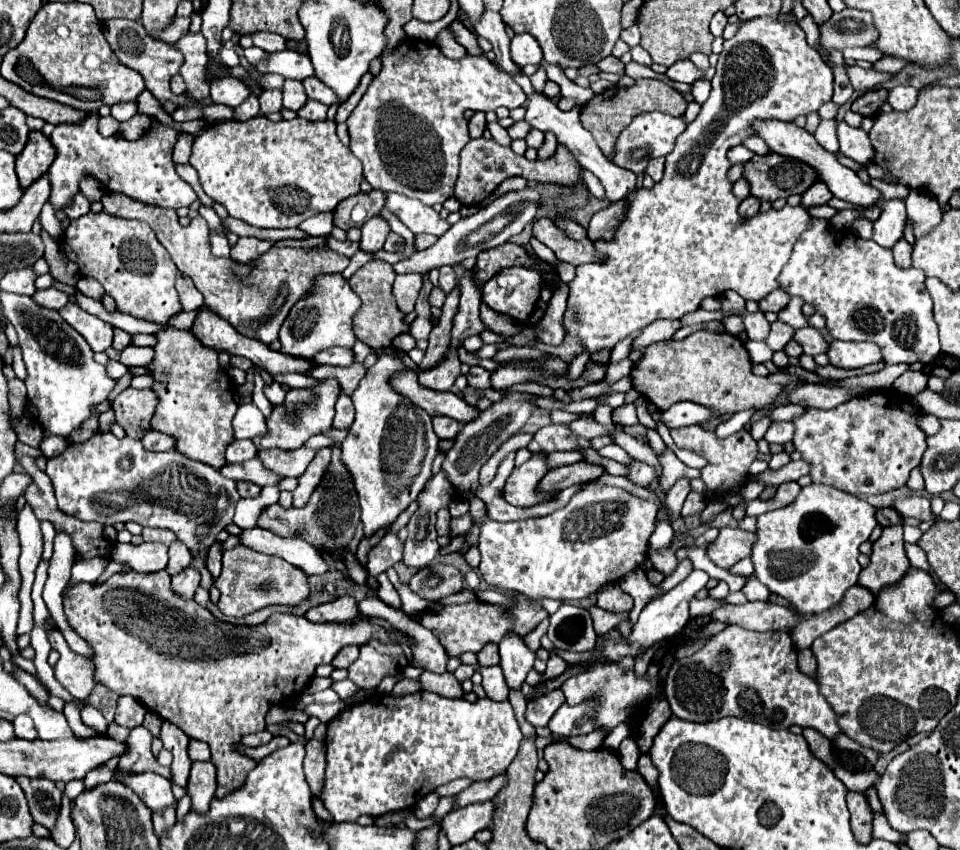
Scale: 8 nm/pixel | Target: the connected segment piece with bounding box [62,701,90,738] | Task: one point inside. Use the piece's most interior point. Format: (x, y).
(71, 710)

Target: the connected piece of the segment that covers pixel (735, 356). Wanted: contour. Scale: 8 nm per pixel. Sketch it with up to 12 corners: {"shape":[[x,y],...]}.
{"shape":[[738,336],[656,342],[632,386],[658,410],[774,410],[782,384],[752,374]]}

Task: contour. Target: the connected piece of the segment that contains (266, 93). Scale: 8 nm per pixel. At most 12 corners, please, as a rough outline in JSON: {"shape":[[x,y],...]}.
{"shape":[[282,90],[258,94],[264,116],[282,110]]}

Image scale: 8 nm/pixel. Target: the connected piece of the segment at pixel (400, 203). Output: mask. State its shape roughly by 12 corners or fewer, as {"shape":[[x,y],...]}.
{"shape":[[388,194],[392,210],[414,234],[442,236],[450,224],[430,206]]}

